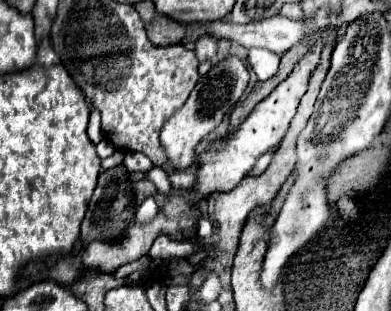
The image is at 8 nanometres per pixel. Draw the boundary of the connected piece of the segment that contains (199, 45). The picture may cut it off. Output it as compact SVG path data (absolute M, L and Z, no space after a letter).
M202 36L196 40L196 48L194 48L194 54L198 58L198 62L204 62L204 60L212 60L216 56L216 48L218 48L218 42L212 38L212 36Z

